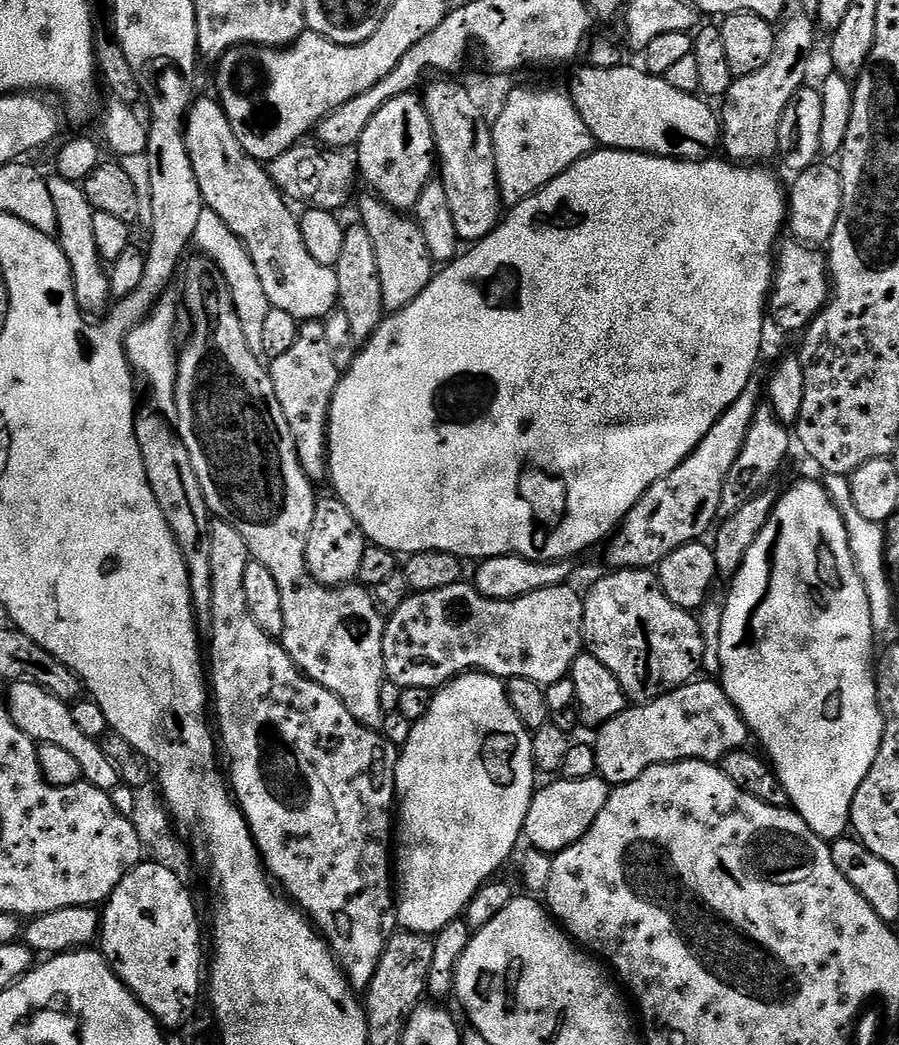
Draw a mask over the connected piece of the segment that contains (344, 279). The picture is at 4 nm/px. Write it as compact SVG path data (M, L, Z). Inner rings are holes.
M353 222L344 228L342 254L338 254L334 267L338 278L339 311L344 311L353 342L356 346L363 346L376 333L386 315L382 306L382 281L378 279L378 258L374 258L374 242L370 242L370 234L366 234L363 224Z

